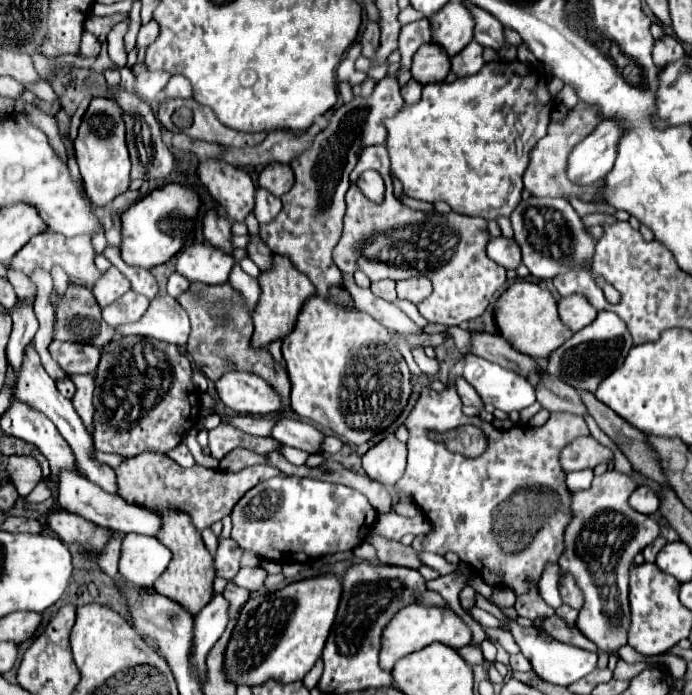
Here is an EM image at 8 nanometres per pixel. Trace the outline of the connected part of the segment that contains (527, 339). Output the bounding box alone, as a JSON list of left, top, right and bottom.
[495,282,571,358]

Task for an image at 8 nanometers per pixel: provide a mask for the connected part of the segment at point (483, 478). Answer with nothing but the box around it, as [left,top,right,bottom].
[395,386,591,594]

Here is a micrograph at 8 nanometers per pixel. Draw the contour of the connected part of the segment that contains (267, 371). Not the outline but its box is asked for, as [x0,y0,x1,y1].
[177,282,291,396]

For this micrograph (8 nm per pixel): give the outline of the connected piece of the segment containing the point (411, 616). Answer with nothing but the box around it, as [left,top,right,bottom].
[379,604,471,672]

